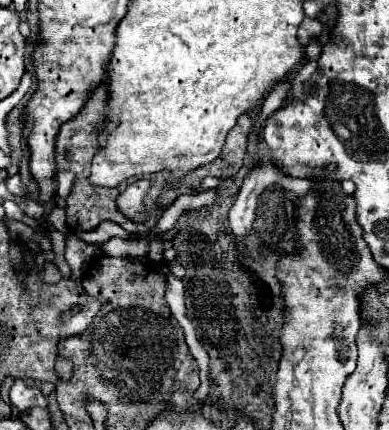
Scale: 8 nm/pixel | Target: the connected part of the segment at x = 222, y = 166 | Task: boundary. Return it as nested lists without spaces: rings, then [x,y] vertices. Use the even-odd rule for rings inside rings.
[[[248,114],[240,116],[236,126],[228,132],[226,144],[224,144],[220,156],[214,162],[206,164],[206,166],[202,166],[198,170],[192,170],[188,174],[188,178],[184,178],[182,182],[192,186],[192,188],[198,188],[200,182],[206,176],[216,176],[216,178],[230,178],[230,176],[234,176],[240,170],[240,166],[242,166],[242,158],[244,158],[244,152],[246,152],[246,136],[248,136],[250,128],[252,128],[250,116]]]

